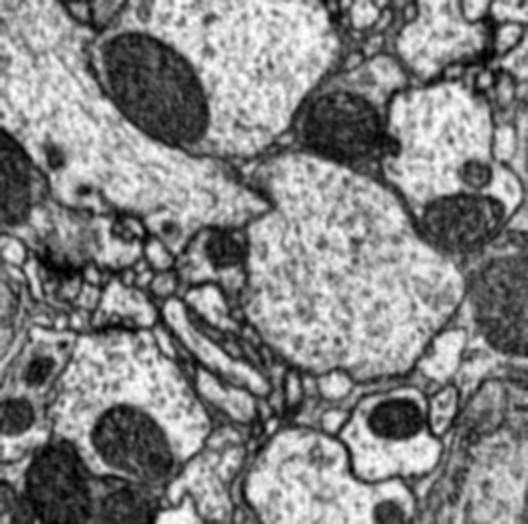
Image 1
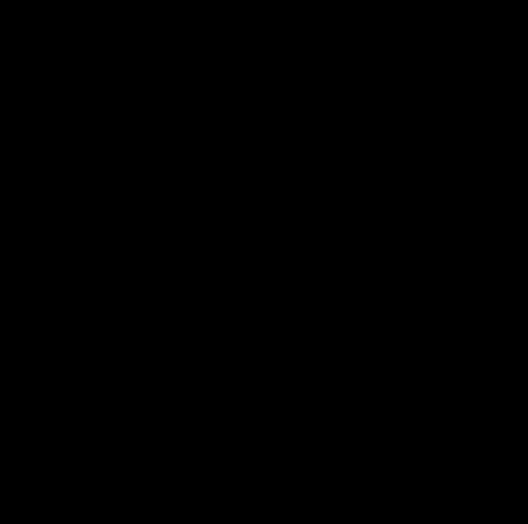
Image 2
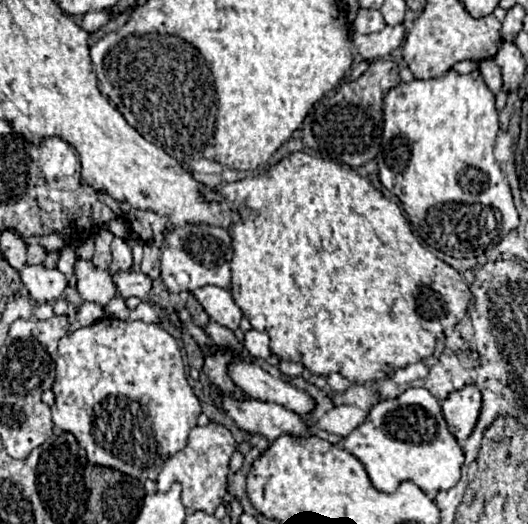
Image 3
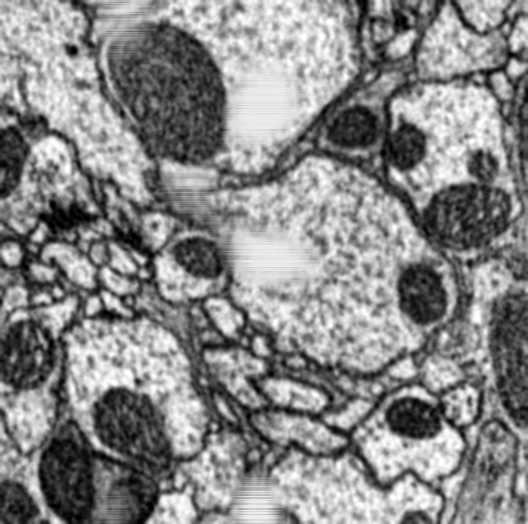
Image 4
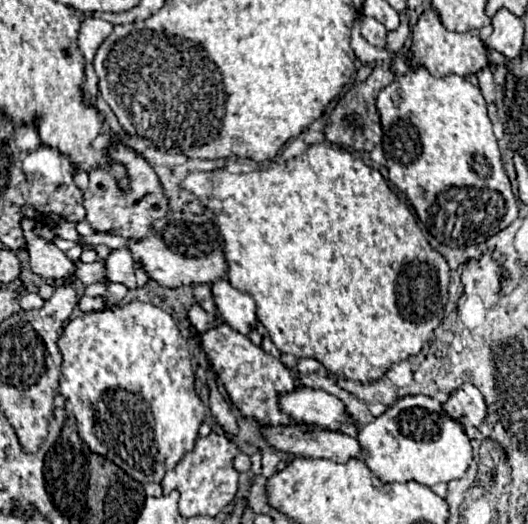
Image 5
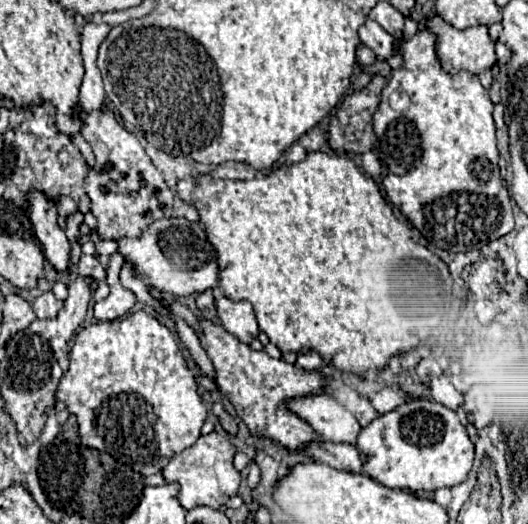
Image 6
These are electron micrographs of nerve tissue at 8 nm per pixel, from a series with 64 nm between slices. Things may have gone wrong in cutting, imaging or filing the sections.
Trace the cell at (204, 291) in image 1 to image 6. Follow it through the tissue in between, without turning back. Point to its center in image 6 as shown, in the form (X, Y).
(238, 318)

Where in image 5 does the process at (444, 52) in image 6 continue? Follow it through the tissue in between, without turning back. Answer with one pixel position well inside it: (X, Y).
(457, 53)

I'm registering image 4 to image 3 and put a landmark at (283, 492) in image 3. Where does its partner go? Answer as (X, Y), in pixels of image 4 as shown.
(296, 493)

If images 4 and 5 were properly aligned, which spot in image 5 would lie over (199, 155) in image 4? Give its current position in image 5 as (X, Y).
(192, 146)

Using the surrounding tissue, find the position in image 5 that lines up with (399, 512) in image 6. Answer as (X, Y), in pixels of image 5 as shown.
(406, 506)

